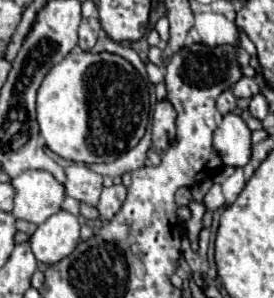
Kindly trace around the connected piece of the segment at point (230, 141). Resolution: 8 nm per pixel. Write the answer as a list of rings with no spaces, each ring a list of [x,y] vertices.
[[[227,113],[213,137],[215,149],[229,167],[245,167],[251,159],[251,129],[237,113]]]

